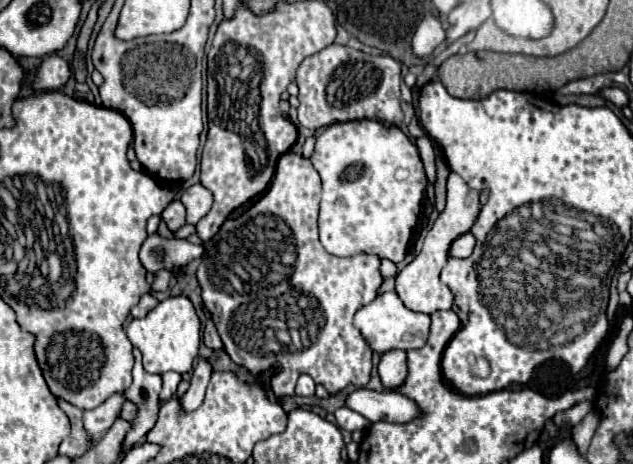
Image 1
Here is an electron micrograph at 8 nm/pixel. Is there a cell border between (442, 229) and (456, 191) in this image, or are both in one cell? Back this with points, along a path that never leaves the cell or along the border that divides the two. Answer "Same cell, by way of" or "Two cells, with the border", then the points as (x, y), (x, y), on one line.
Same cell, by way of (459, 213)

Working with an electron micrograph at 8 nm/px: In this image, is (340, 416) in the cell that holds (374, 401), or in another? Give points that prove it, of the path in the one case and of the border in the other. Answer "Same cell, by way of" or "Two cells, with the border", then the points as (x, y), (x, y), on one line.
Two cells, with the border (345, 406), (358, 412), (363, 418), (372, 423)

